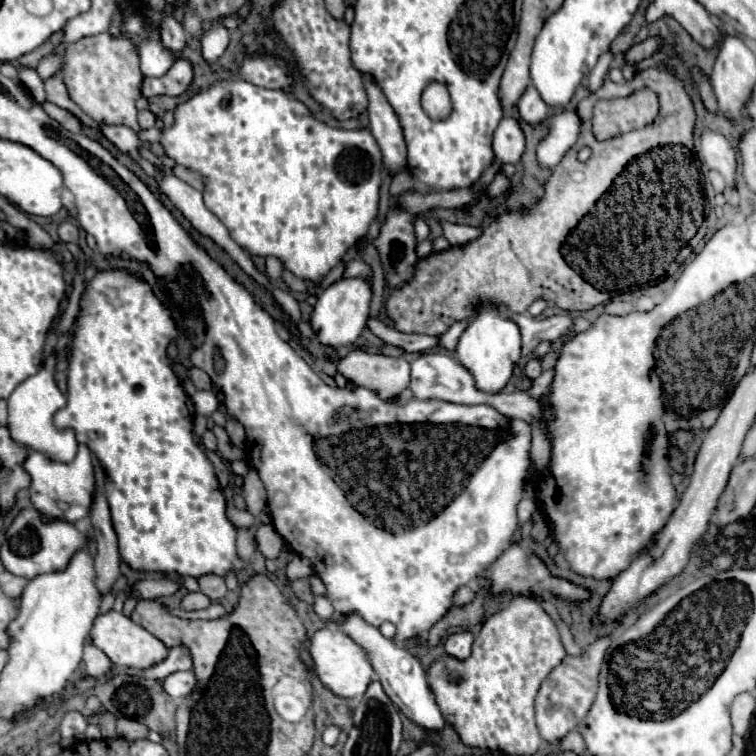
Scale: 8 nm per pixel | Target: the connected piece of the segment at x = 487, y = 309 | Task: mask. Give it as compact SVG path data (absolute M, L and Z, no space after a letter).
M493 301L479 303L475 307L475 315L467 319L467 329L459 337L455 353L459 363L473 373L479 389L489 393L499 393L511 379L513 367L521 357L521 333L517 323L511 321L509 309Z

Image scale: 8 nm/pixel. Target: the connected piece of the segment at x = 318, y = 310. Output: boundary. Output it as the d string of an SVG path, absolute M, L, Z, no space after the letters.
M339 279L329 285L317 299L317 305L311 313L311 329L315 339L325 347L351 347L365 329L369 317L369 301L371 301L371 287L363 279Z

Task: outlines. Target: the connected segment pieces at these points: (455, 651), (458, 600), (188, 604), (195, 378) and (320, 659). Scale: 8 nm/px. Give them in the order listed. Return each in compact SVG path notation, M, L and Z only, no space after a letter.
M457 633L457 635L451 635L447 641L445 641L445 653L449 657L457 657L459 661L463 661L465 657L469 657L471 653L471 645L473 645L473 635L471 633Z
M461 587L461 589L457 589L453 599L455 599L455 603L453 603L455 607L465 607L475 599L475 591L471 587Z
M187 593L181 601L181 607L185 611L197 611L197 609L207 609L211 605L209 597L205 597L203 593Z
M191 367L191 369L189 369L189 377L191 377L191 381L193 381L193 385L195 385L197 389L203 389L203 391L209 391L209 389L213 389L209 375L207 375L205 371L201 371L201 369L197 369L197 367Z
M319 629L311 639L311 657L315 661L317 675L325 687L339 697L363 697L367 685L373 681L375 671L367 653L351 637L345 637L339 629Z

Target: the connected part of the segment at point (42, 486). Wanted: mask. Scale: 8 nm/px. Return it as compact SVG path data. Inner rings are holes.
M79 445L79 451L71 463L57 463L49 461L45 455L33 451L23 463L23 469L31 477L29 485L29 499L35 511L41 515L41 521L51 523L63 519L67 523L75 523L89 515L91 497L95 491L95 477L93 477L93 459L87 445Z

